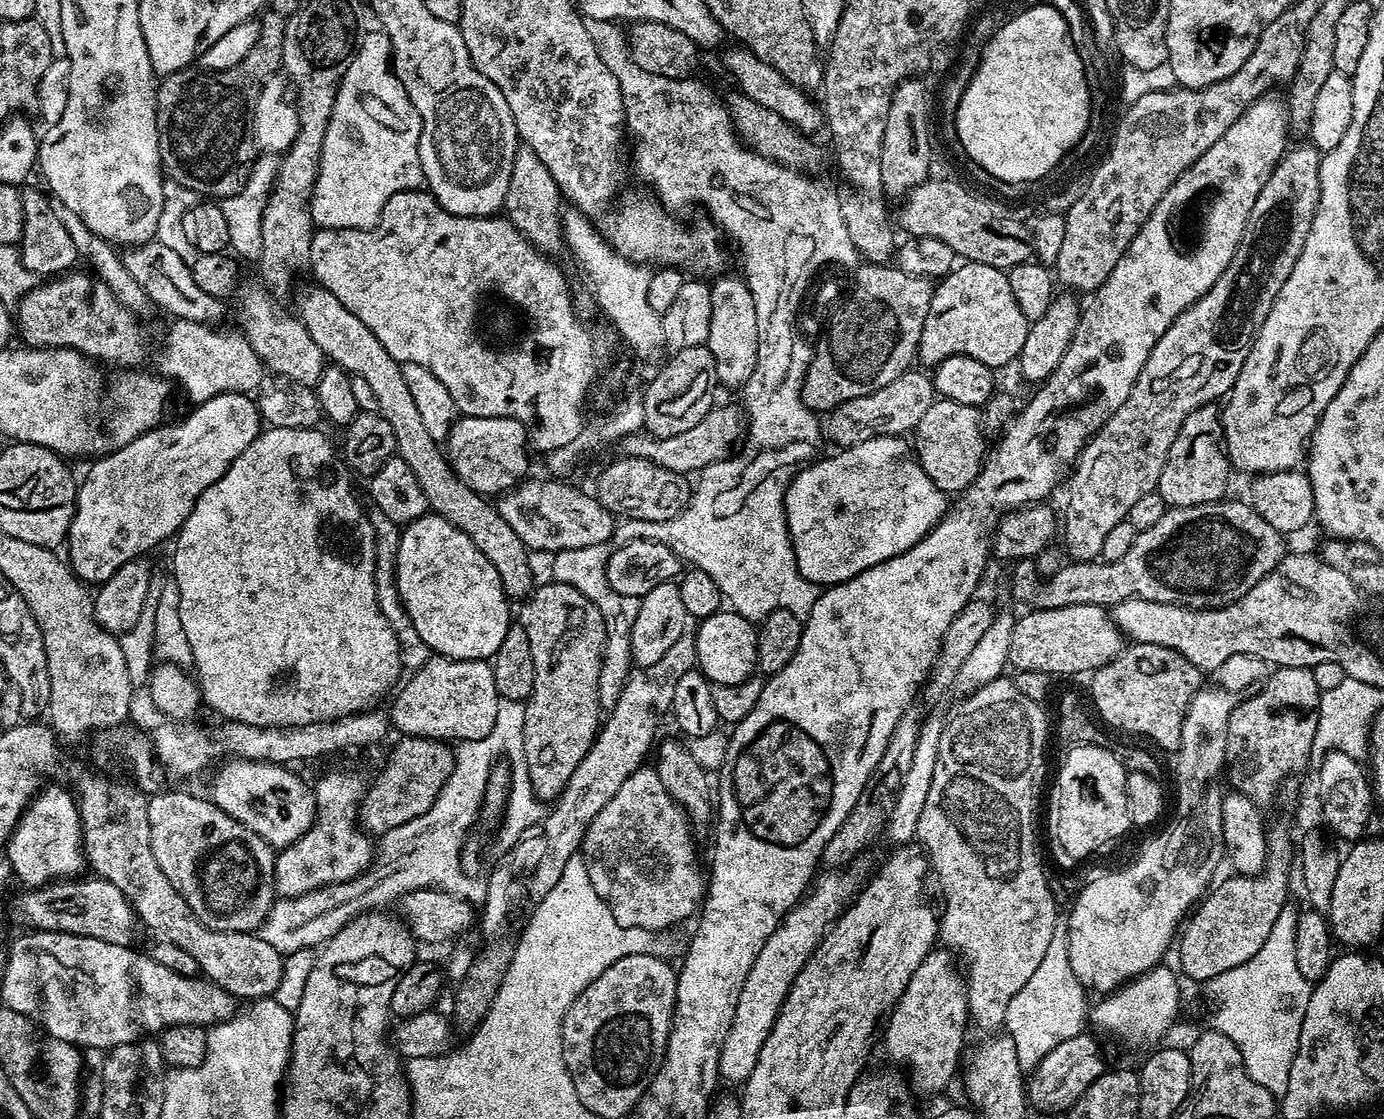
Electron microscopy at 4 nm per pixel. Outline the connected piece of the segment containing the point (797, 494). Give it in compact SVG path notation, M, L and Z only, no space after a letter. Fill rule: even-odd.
M904 436L870 438L870 442L837 451L837 456L817 459L793 475L784 495L784 513L802 578L817 586L841 584L910 550L944 517L950 507L949 497L930 482L914 455L913 445L906 441Z

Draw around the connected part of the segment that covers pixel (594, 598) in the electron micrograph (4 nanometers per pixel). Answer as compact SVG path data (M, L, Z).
M595 544L594 546L582 546L578 550L567 552L557 552L551 557L552 576L551 579L557 584L574 586L602 614L602 622L606 630L604 639L604 663L600 665L600 702L605 709L612 709L618 702L624 683L627 682L630 673L633 671L632 647L630 646L630 636L634 626L634 618L638 618L638 606L640 597L626 597L616 593L611 588L608 581L608 558L610 548L608 544Z

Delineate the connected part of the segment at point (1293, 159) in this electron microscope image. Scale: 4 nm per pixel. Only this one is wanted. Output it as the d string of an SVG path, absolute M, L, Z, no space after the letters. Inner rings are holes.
M1292 146L1285 151L1284 157L1276 163L1276 169L1262 186L1258 202L1254 202L1254 210L1250 210L1248 225L1234 258L1230 258L1230 266L1226 266L1218 282L1214 282L1214 286L1210 286L1210 290L1202 294L1200 300L1178 314L1166 334L1158 338L1154 350L1150 350L1146 358L1146 366L1142 366L1134 382L1134 390L1130 390L1130 398L1126 398L1122 406L1113 410L1112 417L1085 443L1071 469L1072 485L1068 488L1068 505L1064 508L1064 516L1062 512L1063 547L1066 552L1068 547L1072 555L1069 557L1073 561L1100 559L1106 534L1110 534L1114 526L1129 519L1138 498L1159 489L1162 466L1166 466L1170 446L1174 446L1174 438L1178 438L1182 422L1186 422L1194 410L1219 401L1219 396L1224 398L1231 393L1238 374L1242 374L1242 362L1246 362L1256 335L1262 330L1262 322L1266 322L1266 314L1270 314L1278 298L1278 290L1282 290L1286 278L1290 278L1290 270L1294 270L1294 262L1298 262L1298 254L1302 254L1302 246L1306 246L1306 234L1310 234L1310 226L1320 201L1321 159L1322 153L1311 146Z

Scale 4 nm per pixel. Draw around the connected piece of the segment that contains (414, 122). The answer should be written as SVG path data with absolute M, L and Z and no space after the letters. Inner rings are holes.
M375 30L376 32L369 31L365 35L363 44L360 45L356 57L358 57L358 62L353 60L350 62L350 66L346 70L346 74L340 80L340 86L336 89L336 101L334 102L334 110L330 114L330 122L326 126L326 138L322 142L322 154L320 155L320 171L316 174L316 188L312 191L312 199L310 201L312 205L312 218L313 221L320 228L367 228L369 230L375 229L376 224L380 220L380 215L384 212L384 207L395 198L399 192L412 192L415 193L417 190L423 189L425 187L426 181L424 179L424 171L422 170L422 162L420 161L420 152L394 152L396 146L406 146L408 142L420 142L420 140L410 140L414 134L412 134L412 126L422 126L420 122L420 115L415 106L410 105L408 110L410 112L396 112L394 106L390 106L388 102L384 102L384 98L380 98L380 94L374 92L374 80L378 78L378 74L374 76L372 72L368 72L368 64L364 64L362 60L390 60L390 45L388 42L388 37L384 35L383 31Z

